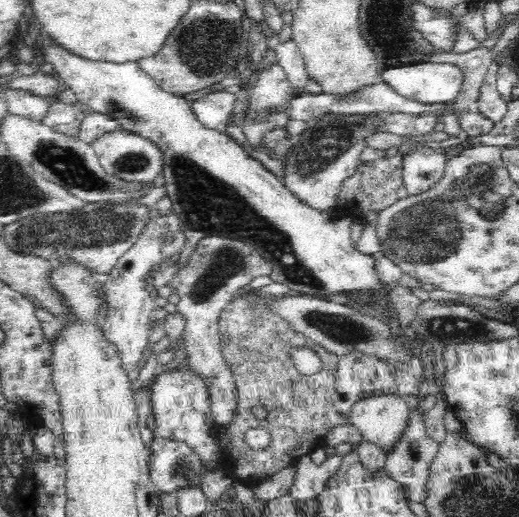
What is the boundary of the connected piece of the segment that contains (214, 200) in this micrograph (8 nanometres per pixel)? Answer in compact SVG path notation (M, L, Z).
M59 45L44 47L43 53L39 54L41 60L53 65L53 71L58 73L67 87L74 92L80 104L85 104L95 113L108 114L118 121L119 130L138 135L160 150L162 174L166 180L164 186L185 238L184 247L179 251L177 271L186 265L188 256L200 239L225 236L247 241L254 246L254 249L272 264L272 281L282 283L290 293L326 298L340 293L368 293L384 287L384 283L380 283L374 273L374 257L364 255L352 246L350 217L338 217L334 220L326 212L306 204L276 175L254 160L247 147L240 147L221 129L209 129L202 125L191 109L193 101L163 91L136 62L88 61Z

